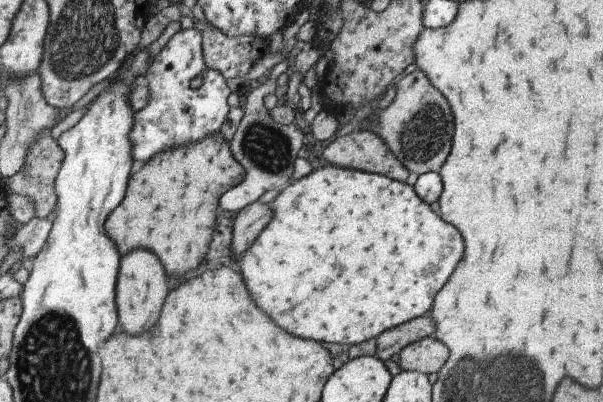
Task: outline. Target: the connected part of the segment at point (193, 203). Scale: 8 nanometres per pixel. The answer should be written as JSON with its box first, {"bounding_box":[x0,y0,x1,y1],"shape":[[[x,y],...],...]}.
{"bounding_box":[105,130,244,274],"shape":[[[219,130],[195,143],[186,143],[182,148],[158,152],[145,163],[140,164],[138,172],[128,178],[122,202],[117,204],[106,217],[105,233],[116,244],[120,254],[132,248],[146,248],[154,256],[158,256],[158,260],[162,260],[162,266],[168,274],[184,274],[196,268],[196,264],[200,262],[200,258],[204,256],[208,248],[218,196],[240,184],[243,178],[244,169],[232,158],[229,144],[226,143]]]}

